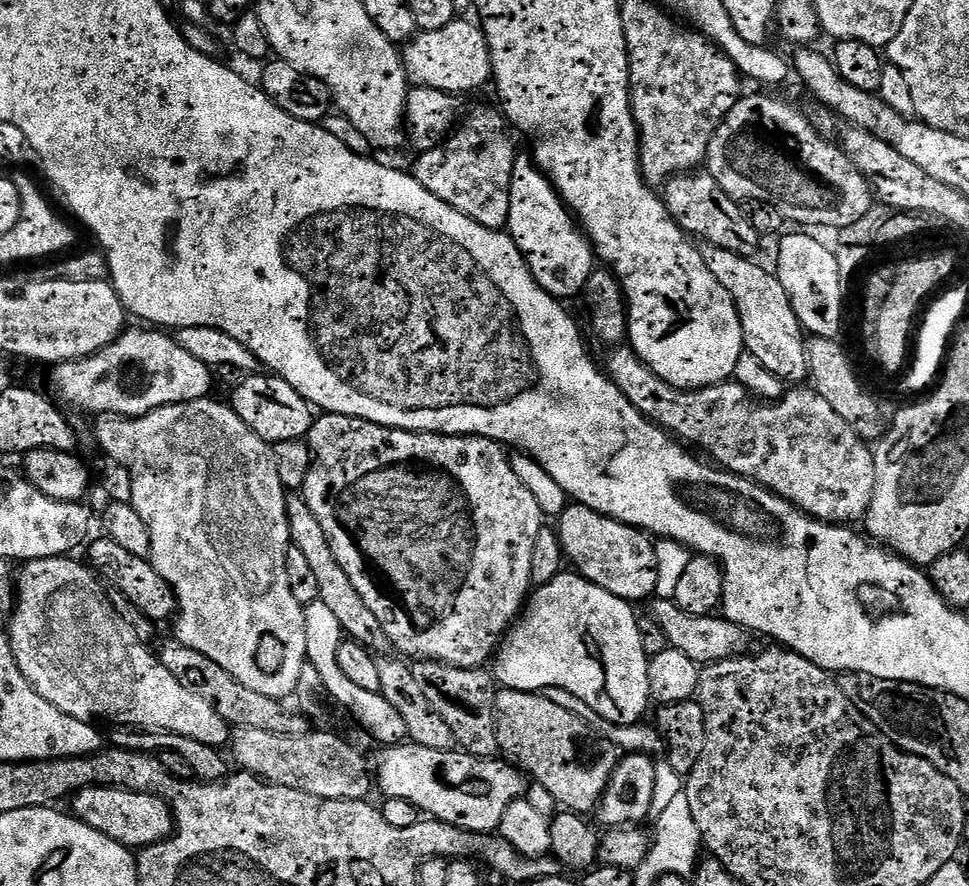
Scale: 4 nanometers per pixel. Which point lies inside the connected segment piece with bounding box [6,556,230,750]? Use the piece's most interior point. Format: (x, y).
(71, 645)

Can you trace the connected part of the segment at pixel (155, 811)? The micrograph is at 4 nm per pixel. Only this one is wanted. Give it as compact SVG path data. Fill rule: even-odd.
M97 784L84 788L71 797L71 815L86 826L114 838L122 846L139 850L168 839L174 831L174 813L172 805L160 796L145 792L131 792L125 788L107 788Z

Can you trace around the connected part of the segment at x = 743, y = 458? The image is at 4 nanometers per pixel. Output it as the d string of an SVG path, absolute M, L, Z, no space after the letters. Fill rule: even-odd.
M616 346L611 352L612 357L606 367L608 379L618 386L618 390L622 390L630 406L634 406L647 420L663 428L677 441L693 449L701 448L696 450L705 457L713 456L708 458L719 467L777 492L782 499L802 509L813 520L852 526L857 523L855 520L863 521L867 517L876 485L876 452L868 449L871 448L869 441L863 440L848 425L846 418L840 417L830 407L830 402L826 402L826 398L822 398L811 387L793 387L776 405L755 404L748 397L747 390L736 384L735 379L705 388L675 388L662 382L654 370L644 365L631 346Z

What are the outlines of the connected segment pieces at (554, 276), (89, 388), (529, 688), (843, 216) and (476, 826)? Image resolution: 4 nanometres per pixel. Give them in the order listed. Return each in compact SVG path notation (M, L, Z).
M517 155L516 169L512 175L510 186L510 218L506 229L511 236L514 246L522 254L530 274L551 296L561 302L568 302L571 296L579 297L583 293L586 282L594 270L594 249L588 237L584 235L575 215L568 211L567 204L556 193L556 187L551 180L536 166L536 161L531 155Z
M148 326L129 327L113 344L92 356L55 365L52 388L72 408L101 416L145 416L162 406L202 400L214 384L214 372L198 362L194 354L182 350L175 335Z
M572 570L561 571L560 575L554 577L548 584L539 585L531 593L530 599L527 601L526 607L523 609L522 615L508 629L502 646L497 648L494 653L494 659L490 664L490 671L497 683L505 689L513 692L539 692L543 693L546 687L561 687L562 690L568 690L575 697L582 699L589 706L590 710L601 720L609 720L607 723L612 726L639 724L645 719L648 712L648 704L652 700L652 691L650 690L650 678L648 677L648 661L649 656L642 650L642 634L640 633L640 620L638 615L629 601L618 598L614 594L610 594L606 590L602 590L602 586L591 584L585 576L581 576Z
M741 95L712 135L706 171L738 202L772 204L785 221L809 224L812 228L839 230L851 226L874 205L871 184L835 139L827 140L798 109L776 96Z
M415 742L380 746L376 750L374 784L378 792L381 792L381 797L402 798L418 806L421 813L427 814L431 819L441 820L443 824L449 824L467 832L495 833L499 829L506 810L510 810L510 806L514 806L514 802L521 799L530 787L525 773L504 758L487 760L481 756L472 756L463 750L450 752L430 750Z

